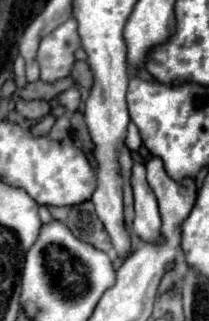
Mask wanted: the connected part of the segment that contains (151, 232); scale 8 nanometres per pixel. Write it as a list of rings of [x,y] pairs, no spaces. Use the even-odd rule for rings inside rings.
[[[134,164],[132,166],[132,176],[130,176],[132,192],[134,192],[134,208],[136,208],[136,218],[132,224],[134,234],[138,234],[144,242],[158,242],[160,240],[160,214],[158,214],[158,204],[152,188],[146,182],[146,168],[144,164]]]

